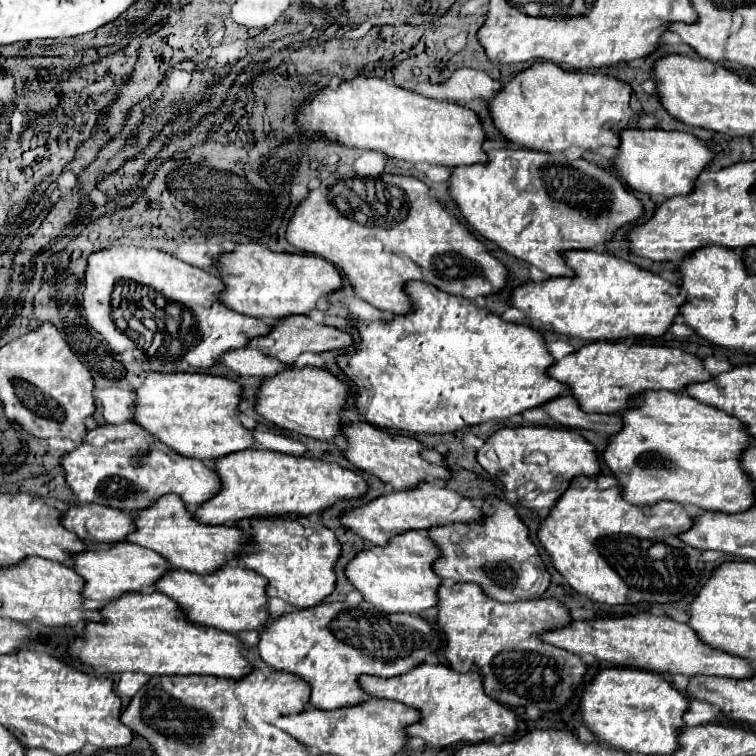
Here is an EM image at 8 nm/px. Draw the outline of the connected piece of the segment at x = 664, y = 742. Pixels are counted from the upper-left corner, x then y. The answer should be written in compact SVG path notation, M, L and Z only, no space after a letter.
M633 667L601 669L589 683L585 683L579 701L581 721L597 741L643 755L669 755L677 749L679 729L685 727L681 719L685 709L687 697L659 673Z

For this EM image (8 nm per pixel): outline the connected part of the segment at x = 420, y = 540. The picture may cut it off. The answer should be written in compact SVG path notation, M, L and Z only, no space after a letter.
M407 531L391 537L383 547L369 547L359 551L345 567L349 583L363 595L363 599L383 613L411 613L417 615L435 607L437 587L441 579L431 571L431 561L439 557L437 547L429 541L427 533Z

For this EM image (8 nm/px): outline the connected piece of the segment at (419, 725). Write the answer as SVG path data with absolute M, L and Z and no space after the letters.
M415 665L415 669L399 677L359 677L359 685L369 697L395 699L419 711L419 721L405 727L405 733L411 737L425 739L427 745L447 747L455 743L481 743L489 741L495 735L513 735L517 729L517 717L511 709L491 699L483 691L483 681L479 671L459 673L447 665Z

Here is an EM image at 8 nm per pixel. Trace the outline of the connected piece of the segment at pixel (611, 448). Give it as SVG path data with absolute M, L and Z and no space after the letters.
M647 391L643 397L635 397L635 403L637 405L631 405L627 413L619 413L623 427L609 437L603 451L603 461L617 477L623 497L629 503L651 505L661 499L669 499L721 513L741 513L753 505L753 483L749 483L751 479L739 467L739 453L751 441L743 423L711 405L675 391Z

